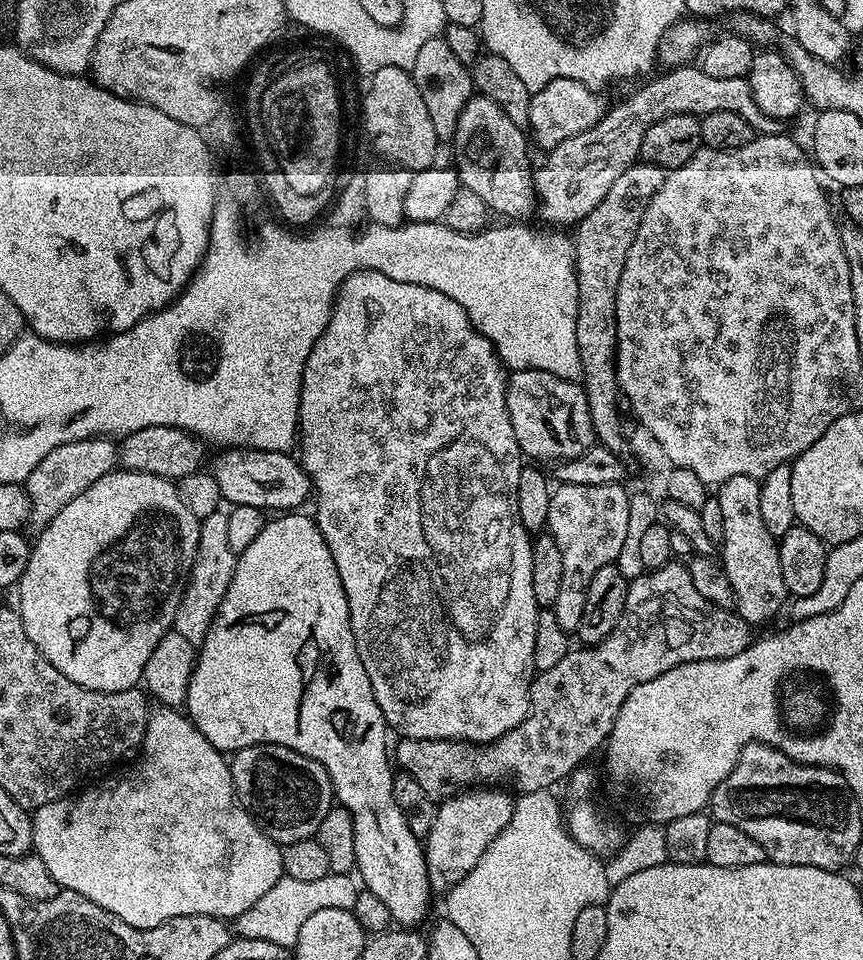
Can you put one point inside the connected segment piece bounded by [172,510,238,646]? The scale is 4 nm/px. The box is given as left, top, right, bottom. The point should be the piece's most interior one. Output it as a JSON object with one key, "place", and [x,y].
{"place":[215,563]}

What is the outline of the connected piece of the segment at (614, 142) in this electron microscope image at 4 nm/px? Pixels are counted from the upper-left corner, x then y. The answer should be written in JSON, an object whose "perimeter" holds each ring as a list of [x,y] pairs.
{"perimeter":[[[672,66],[664,70],[661,76],[655,76],[645,79],[641,88],[634,89],[625,100],[618,101],[613,108],[611,105],[605,111],[604,117],[594,126],[590,126],[590,130],[582,130],[582,134],[574,134],[574,138],[566,138],[566,142],[558,142],[558,146],[547,149],[545,156],[548,157],[540,165],[535,165],[532,185],[538,201],[538,216],[548,223],[545,225],[575,226],[582,218],[586,218],[586,214],[590,214],[590,210],[594,210],[594,206],[598,206],[598,202],[606,198],[606,193],[610,186],[614,186],[614,181],[640,160],[640,147],[642,138],[646,138],[646,130],[650,130],[654,122],[662,122],[662,118],[670,118],[674,114],[690,114],[702,118],[718,110],[730,110],[730,114],[742,114],[742,118],[746,118],[746,122],[750,122],[752,129],[761,136],[779,136],[785,131],[785,121],[762,114],[762,109],[758,102],[754,102],[754,94],[745,78],[710,78],[710,74],[706,74],[698,66]]]}

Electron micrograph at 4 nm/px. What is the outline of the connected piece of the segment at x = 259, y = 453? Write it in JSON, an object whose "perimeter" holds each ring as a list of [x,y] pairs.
{"perimeter":[[[229,447],[210,465],[214,482],[218,482],[221,501],[232,506],[254,506],[287,514],[303,509],[313,495],[312,477],[304,471],[304,465],[295,455],[286,452],[267,452],[261,448]]]}

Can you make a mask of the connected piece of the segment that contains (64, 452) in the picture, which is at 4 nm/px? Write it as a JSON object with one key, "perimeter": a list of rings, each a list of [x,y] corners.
{"perimeter":[[[108,438],[66,442],[50,450],[50,454],[46,454],[46,458],[42,458],[38,466],[34,466],[34,470],[26,481],[32,511],[30,528],[33,528],[33,533],[40,533],[56,517],[58,510],[62,510],[62,506],[74,502],[74,498],[78,498],[78,494],[82,494],[86,486],[94,486],[98,478],[102,478],[107,472],[117,467],[118,448],[111,442],[113,443]]]}

